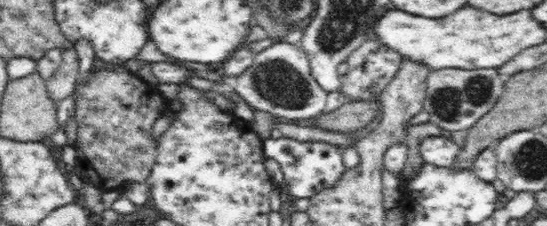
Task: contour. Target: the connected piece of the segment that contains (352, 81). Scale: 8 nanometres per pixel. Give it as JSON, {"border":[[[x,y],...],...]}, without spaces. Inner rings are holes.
{"border":[[[378,39],[368,40],[346,59],[348,72],[340,74],[343,95],[361,100],[379,98],[384,87],[395,77],[402,57]]]}

